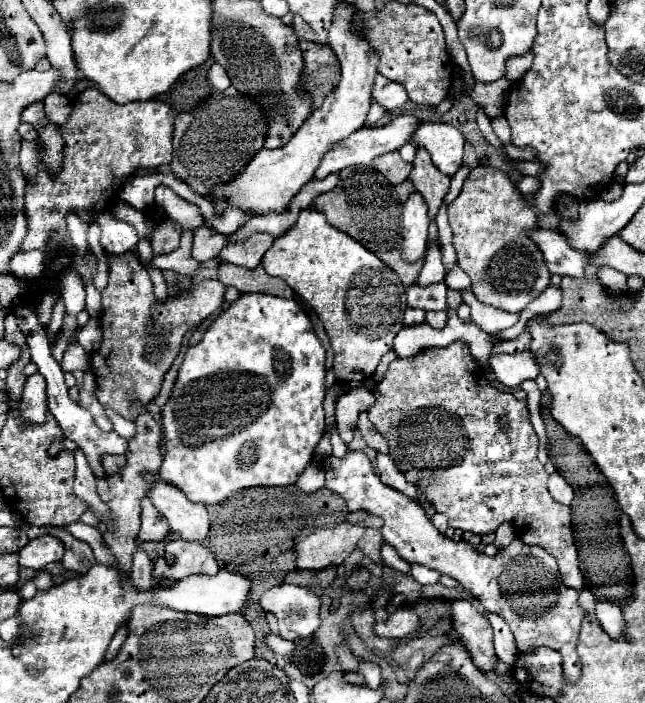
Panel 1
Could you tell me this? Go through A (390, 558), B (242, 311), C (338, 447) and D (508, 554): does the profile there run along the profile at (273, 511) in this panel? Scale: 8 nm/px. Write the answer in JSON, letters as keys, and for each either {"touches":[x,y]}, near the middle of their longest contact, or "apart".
{"A":"apart","B":{"touches":[250,487]},"C":"apart","D":{"touches":[339,495]}}

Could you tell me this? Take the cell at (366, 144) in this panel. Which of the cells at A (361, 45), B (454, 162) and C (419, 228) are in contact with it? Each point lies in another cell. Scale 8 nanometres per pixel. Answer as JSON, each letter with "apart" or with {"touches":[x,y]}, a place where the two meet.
{"A":{"touches":[331,146]},"B":{"touches":[414,131]},"C":"apart"}

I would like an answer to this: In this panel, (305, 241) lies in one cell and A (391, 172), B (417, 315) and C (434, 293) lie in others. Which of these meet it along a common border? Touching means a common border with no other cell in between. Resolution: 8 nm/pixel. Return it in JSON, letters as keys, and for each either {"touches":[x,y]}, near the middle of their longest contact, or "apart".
{"A":"apart","B":{"touches":[403,316]},"C":{"touches":[405,297]}}

